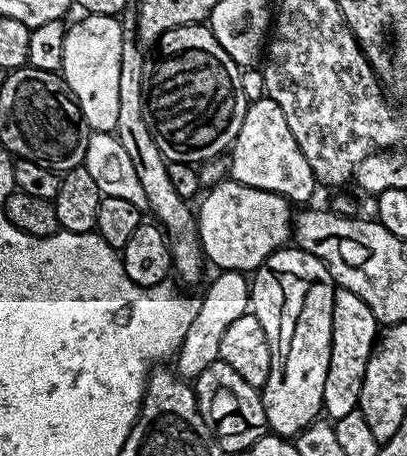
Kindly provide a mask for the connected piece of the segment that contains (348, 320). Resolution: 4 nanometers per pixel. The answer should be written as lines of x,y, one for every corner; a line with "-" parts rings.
338,288
334,292
332,304
332,352
328,360
328,377
324,379
324,400
322,409
327,419
348,416
348,412
358,409
360,388
364,388
364,372
368,372
368,360
374,354
374,343
378,341
380,324
356,296
356,292

